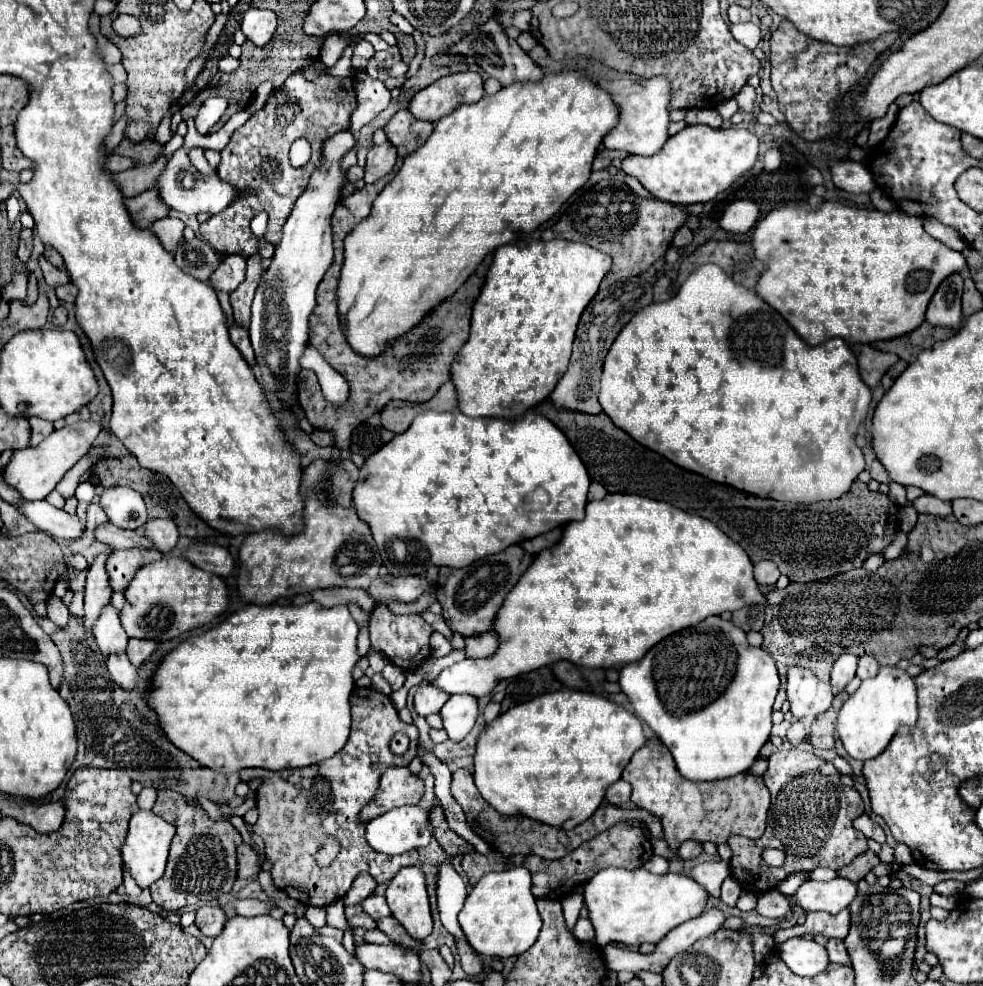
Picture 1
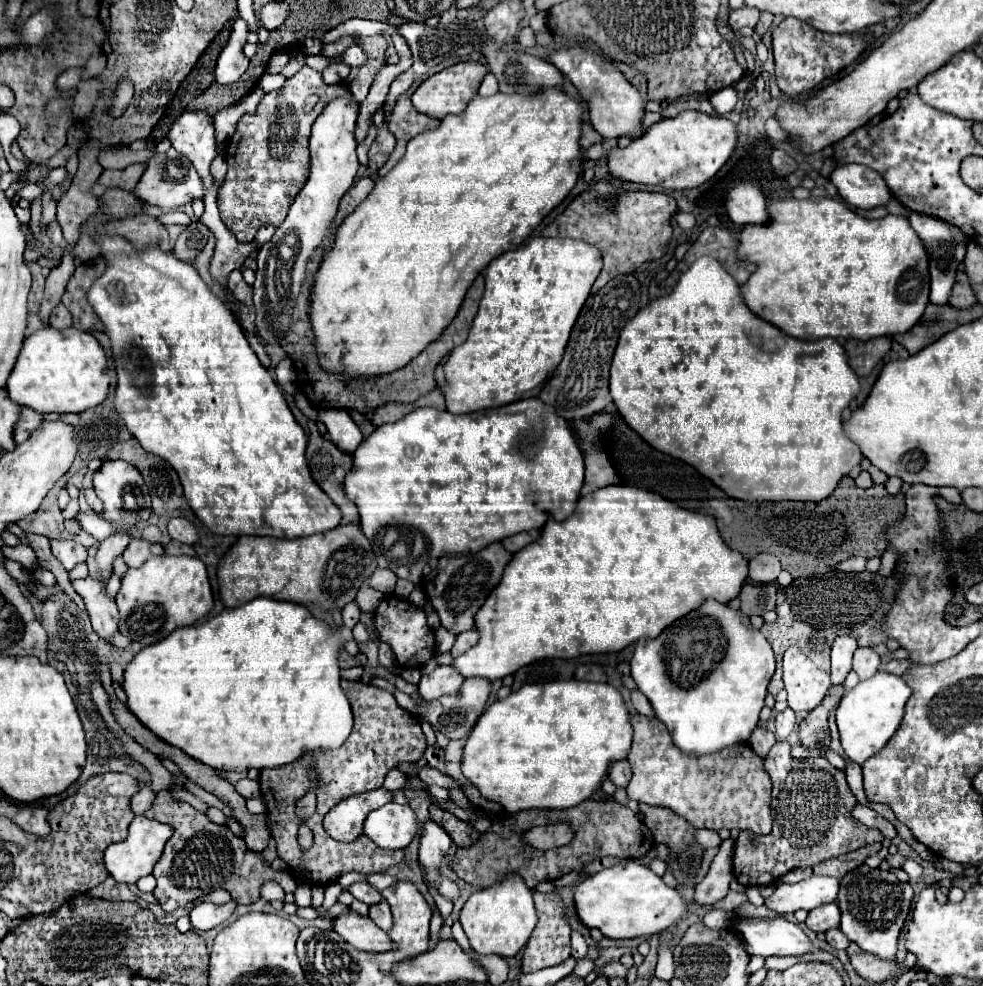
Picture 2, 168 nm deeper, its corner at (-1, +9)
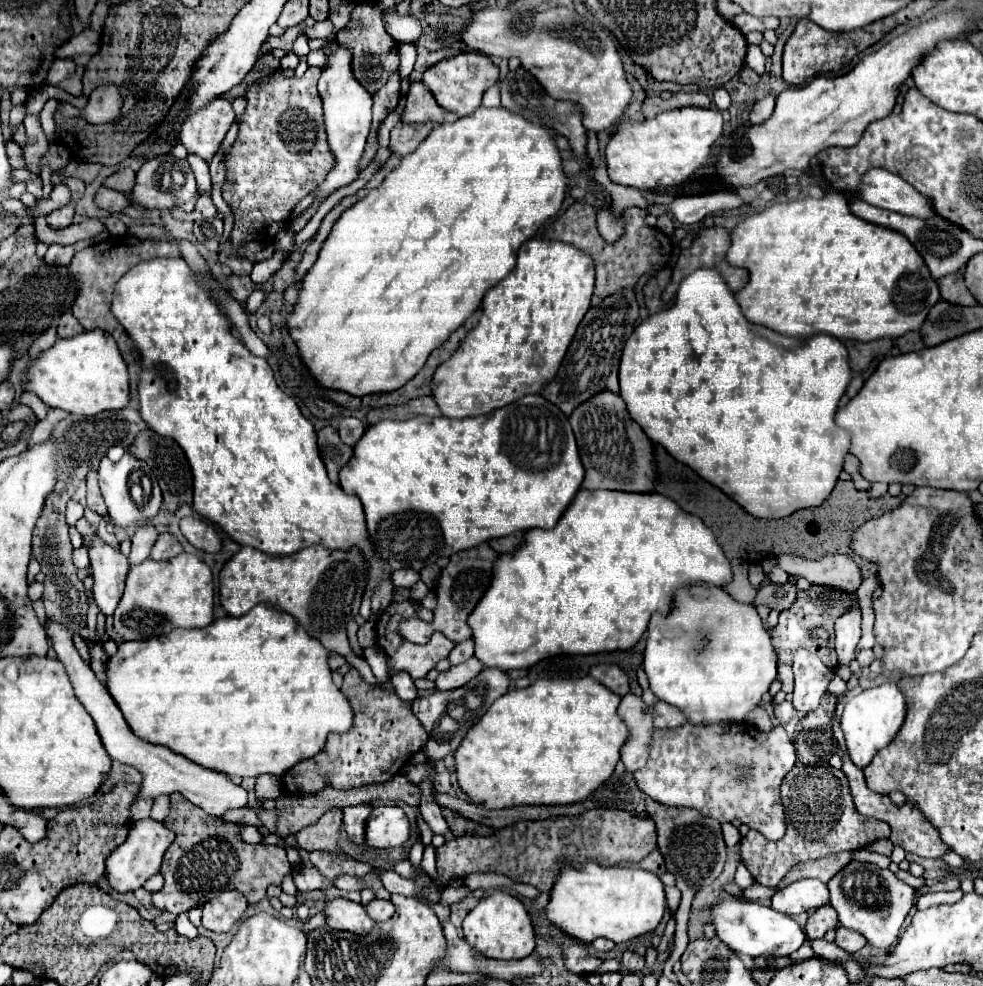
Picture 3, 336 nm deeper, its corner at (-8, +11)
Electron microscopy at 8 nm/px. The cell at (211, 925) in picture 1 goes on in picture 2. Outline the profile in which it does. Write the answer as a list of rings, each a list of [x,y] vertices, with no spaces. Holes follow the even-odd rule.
[[[231,900],[227,904],[213,904],[213,902],[201,902],[199,906],[195,906],[191,910],[191,926],[197,928],[197,930],[211,930],[211,928],[217,928],[221,926],[223,922],[227,922],[235,910],[237,902]]]

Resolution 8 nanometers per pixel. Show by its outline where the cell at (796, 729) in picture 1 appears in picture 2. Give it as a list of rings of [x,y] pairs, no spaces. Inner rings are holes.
[[[787,708],[785,712],[779,712],[775,714],[775,722],[777,722],[777,736],[785,740],[785,728],[791,730],[795,724],[795,712],[791,708]]]

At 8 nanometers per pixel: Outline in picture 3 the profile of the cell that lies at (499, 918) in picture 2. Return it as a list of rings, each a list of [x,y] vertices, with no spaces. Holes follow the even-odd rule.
[[[494,890],[490,896],[482,898],[472,912],[468,912],[462,922],[462,932],[466,942],[476,950],[476,954],[494,960],[520,960],[532,954],[536,946],[530,912],[518,898],[502,890]]]

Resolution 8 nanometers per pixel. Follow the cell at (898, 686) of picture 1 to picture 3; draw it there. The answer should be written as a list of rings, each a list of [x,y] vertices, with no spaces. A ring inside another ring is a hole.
[[[884,682],[872,690],[864,690],[858,696],[850,698],[840,718],[840,726],[844,732],[850,760],[858,768],[866,768],[872,762],[874,754],[882,750],[888,742],[892,742],[892,738],[896,736],[896,732],[900,730],[904,722],[904,714],[906,714],[906,702],[896,682]]]

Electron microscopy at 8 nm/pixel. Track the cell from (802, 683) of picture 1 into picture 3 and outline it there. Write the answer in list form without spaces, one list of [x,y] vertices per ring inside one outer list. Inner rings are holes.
[[[798,650],[794,656],[794,696],[792,706],[798,712],[812,712],[826,694],[826,686],[834,676],[832,668],[824,666],[822,660],[812,656],[808,650]]]

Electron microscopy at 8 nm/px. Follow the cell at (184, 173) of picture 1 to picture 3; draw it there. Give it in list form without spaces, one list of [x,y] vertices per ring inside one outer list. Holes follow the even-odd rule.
[[[172,154],[168,156],[158,156],[152,160],[146,160],[142,164],[142,168],[136,174],[136,184],[132,188],[132,202],[140,204],[144,208],[158,208],[158,210],[170,210],[174,206],[182,206],[184,202],[192,200],[198,194],[196,190],[196,180],[194,180],[194,172],[188,164],[188,160],[180,160]]]

